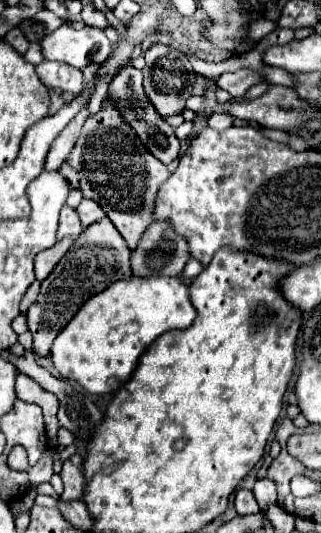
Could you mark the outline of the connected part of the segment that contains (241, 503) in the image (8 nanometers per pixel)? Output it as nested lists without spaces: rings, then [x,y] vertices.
[[[240,489],[240,491],[236,493],[234,503],[236,503],[236,511],[238,511],[238,515],[260,513],[260,507],[258,507],[258,503],[256,503],[254,493],[252,493],[252,491],[248,491],[248,489]]]

